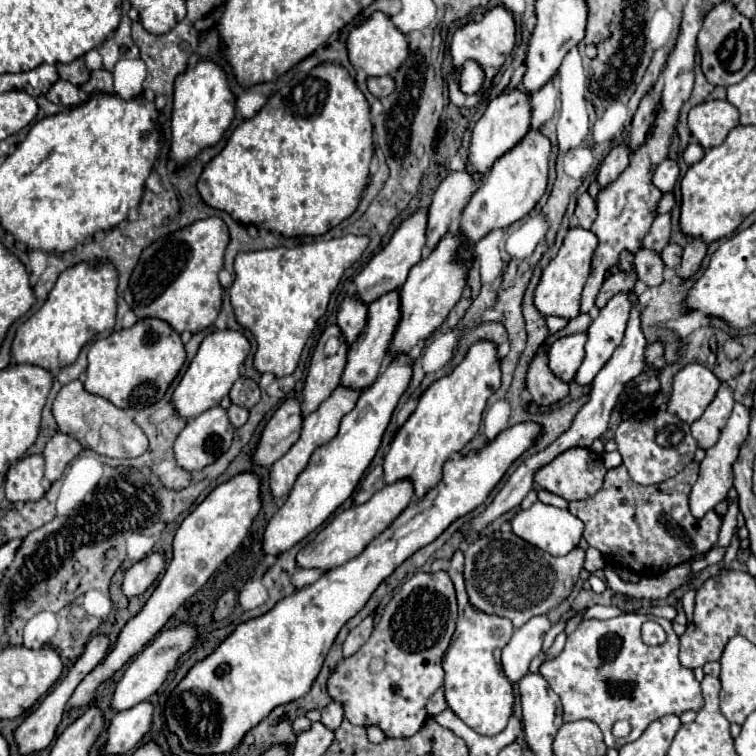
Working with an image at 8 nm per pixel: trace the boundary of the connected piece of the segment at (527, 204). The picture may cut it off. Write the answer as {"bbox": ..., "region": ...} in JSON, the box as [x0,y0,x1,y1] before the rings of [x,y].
{"bbox":[460,127,550,245],"region":[[[530,127],[528,135],[524,135],[524,139],[520,143],[516,143],[516,147],[512,147],[512,151],[506,151],[500,159],[496,159],[496,163],[492,165],[492,169],[484,177],[482,185],[472,195],[472,199],[468,201],[468,205],[462,213],[460,231],[468,237],[470,245],[478,243],[492,229],[496,229],[496,227],[504,229],[534,209],[534,205],[546,193],[548,157],[550,157],[548,137],[540,129]]]}

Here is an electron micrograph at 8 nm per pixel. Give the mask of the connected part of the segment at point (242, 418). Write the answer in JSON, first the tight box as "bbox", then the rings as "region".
{"bbox":[228,405,248,427],"region":[[[230,405],[230,409],[228,409],[228,417],[230,417],[230,423],[232,423],[234,427],[240,427],[240,425],[244,425],[244,423],[248,421],[248,411],[246,411],[244,407]]]}

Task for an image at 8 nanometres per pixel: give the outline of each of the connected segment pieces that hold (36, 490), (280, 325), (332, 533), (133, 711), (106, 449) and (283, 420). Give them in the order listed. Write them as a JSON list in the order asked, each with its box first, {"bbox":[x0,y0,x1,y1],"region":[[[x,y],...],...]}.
[{"bbox":[6,455,44,501],"region":[[[28,455],[18,459],[6,475],[6,499],[16,501],[40,501],[44,497],[42,487],[44,459],[42,455]]]},{"bbox":[230,235,368,379],"region":[[[344,235],[330,241],[310,241],[298,247],[276,247],[264,251],[250,251],[238,253],[234,259],[236,279],[230,287],[230,303],[236,315],[236,321],[248,329],[256,339],[256,355],[254,355],[254,369],[258,373],[274,373],[278,379],[292,375],[298,367],[302,349],[316,327],[316,321],[324,315],[328,301],[338,287],[342,273],[364,253],[368,247],[368,237],[358,235]]]},{"bbox":[296,479,414,569],"region":[[[400,479],[392,485],[386,485],[382,491],[372,495],[370,501],[362,505],[352,505],[350,509],[344,509],[338,513],[298,555],[296,561],[300,567],[318,567],[318,569],[332,569],[338,567],[356,555],[362,553],[362,549],[376,537],[380,535],[412,501],[414,495],[414,485],[410,479]]]},{"bbox":[102,701,154,755],"region":[[[142,701],[136,707],[130,707],[128,711],[116,713],[110,721],[108,743],[104,745],[102,753],[124,755],[132,747],[136,747],[138,741],[152,727],[152,713],[154,713],[154,707],[148,701]]]},{"bbox":[52,381,148,459],"region":[[[72,381],[64,385],[52,405],[52,415],[58,423],[58,431],[72,435],[84,449],[92,449],[98,455],[126,459],[126,457],[140,457],[148,449],[148,439],[144,431],[126,415],[124,409],[118,409],[110,401],[86,393],[80,381]]]},{"bbox":[252,399,304,465],"region":[[[286,399],[278,407],[262,431],[262,439],[252,457],[254,465],[272,465],[288,451],[288,447],[292,447],[292,443],[296,443],[304,421],[300,405],[300,399]]]}]

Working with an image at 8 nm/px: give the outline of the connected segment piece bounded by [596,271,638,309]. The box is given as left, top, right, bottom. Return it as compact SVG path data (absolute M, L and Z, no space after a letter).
M622 271L606 277L606 281L604 281L604 285L602 285L600 293L598 293L596 307L602 309L608 303L608 299L612 299L612 295L618 295L620 291L630 291L634 287L636 279L638 279L636 273L622 273Z

